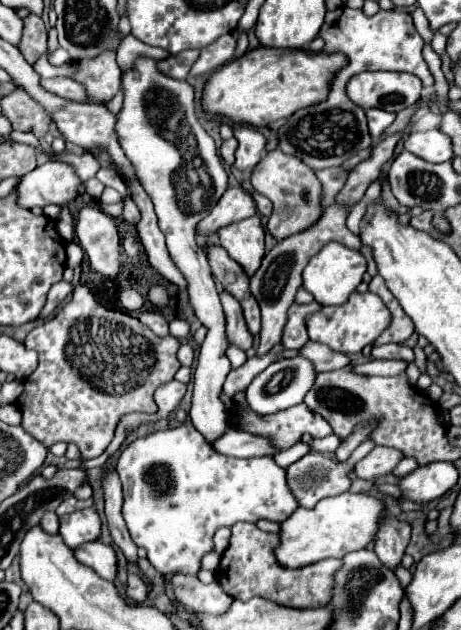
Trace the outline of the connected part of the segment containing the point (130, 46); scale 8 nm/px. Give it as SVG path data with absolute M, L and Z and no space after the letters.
M127 34L117 50L117 64L121 70L125 70L125 66L133 64L133 58L137 58L137 54L151 54L151 58L161 60L161 54L167 54L161 48L153 48L141 40L137 40L133 34Z

